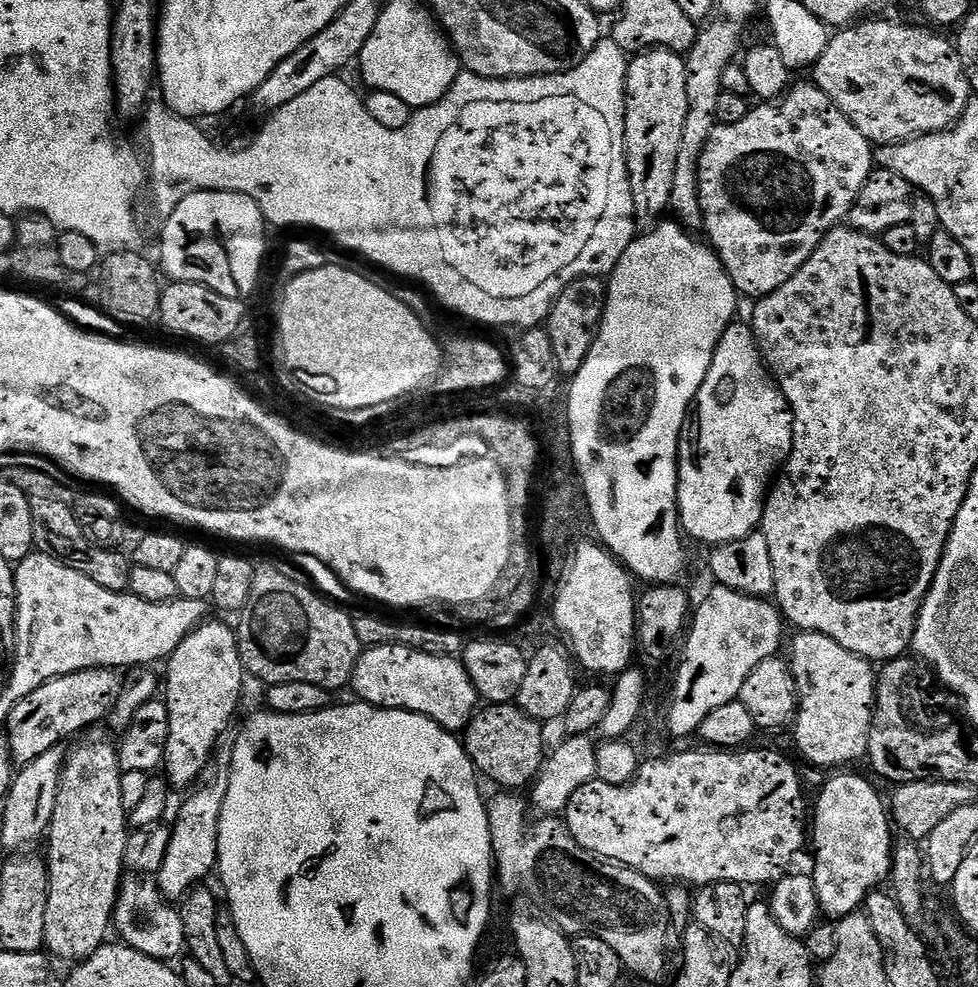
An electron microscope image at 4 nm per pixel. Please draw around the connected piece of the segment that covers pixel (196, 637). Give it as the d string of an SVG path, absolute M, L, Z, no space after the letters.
M215 618L199 624L199 626L197 626L196 629L180 643L178 650L174 650L174 654L168 657L166 667L168 667L168 696L166 695L166 703L168 705L168 713L170 714L170 738L166 742L166 754L164 755L162 772L173 789L186 788L185 790L188 790L200 780L203 773L207 770L207 766L212 760L216 745L219 740L223 738L224 734L229 731L230 726L228 726L228 723L231 722L232 715L235 714L236 707L240 704L240 691L244 688L246 673L244 670L244 663L240 657L240 647L236 641L236 632L234 631L233 625L231 628L230 625L223 624L222 621L215 620Z

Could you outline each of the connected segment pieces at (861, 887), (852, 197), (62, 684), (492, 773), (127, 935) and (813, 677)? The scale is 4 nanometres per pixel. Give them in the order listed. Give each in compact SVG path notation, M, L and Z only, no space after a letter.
M836 776L824 784L820 797L816 800L816 817L810 820L810 848L816 851L816 861L810 875L814 890L818 894L820 911L825 917L839 918L857 911L868 899L871 892L881 887L883 880L889 879L892 871L892 851L894 845L893 825L886 800L876 793L876 788L864 776Z
M815 82L807 83L793 83L779 103L757 103L757 108L755 105L749 110L746 118L742 118L742 122L717 124L700 155L698 182L700 183L700 201L704 215L704 232L706 236L709 236L707 239L710 241L711 248L716 251L716 256L723 262L726 274L732 279L732 285L736 287L737 293L741 297L769 296L774 294L774 290L778 290L778 286L790 282L790 278L794 278L796 271L810 259L814 250L818 250L820 243L828 237L828 233L834 228L841 227L847 221L848 212L854 206L862 186L866 186L866 178L874 167L874 146L864 137L862 130L858 130L858 126L854 126L854 122L850 122L850 118L846 118L846 114L842 114L842 110L838 110L838 106L834 106L830 94L822 91Z
M91 668L90 670L82 670L81 672L75 672L74 674L66 674L62 678L54 678L50 682L46 682L46 686L38 686L38 690L34 690L34 694L30 694L26 698L22 698L16 705L14 706L14 710L8 716L8 723L6 725L6 735L8 738L8 752L12 755L13 765L23 766L29 764L30 762L34 762L34 758L38 758L42 754L46 754L46 750L50 750L51 748L57 747L61 742L60 740L64 740L67 736L72 736L75 732L83 733L85 730L83 728L88 728L91 724L96 724L99 720L107 721L112 714L112 708L118 702L118 698L120 697L120 690L122 687L122 676L120 680L121 673L119 671L113 670L111 668Z
M515 703L484 706L462 733L462 743L477 773L504 790L524 790L540 775L546 759L541 721L530 718Z
M132 876L121 883L116 908L113 912L113 925L121 935L121 941L128 947L165 962L174 960L185 949L185 934L181 911L161 893L157 883L144 882L141 877Z
M797 631L795 635L790 663L796 679L798 711L794 729L796 728L796 744L800 747L801 754L820 768L836 768L839 764L863 761L868 755L872 714L876 706L877 669L858 654L846 650L846 646L838 646L834 638L826 638L826 634Z

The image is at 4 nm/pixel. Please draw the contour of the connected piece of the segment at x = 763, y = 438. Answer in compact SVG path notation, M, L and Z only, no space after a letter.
M734 322L722 334L722 338L714 350L710 370L706 370L706 378L696 395L690 418L685 420L684 428L680 431L680 465L678 466L678 490L676 491L676 508L680 512L680 526L683 535L689 541L691 541L690 539L697 540L700 544L708 544L707 546L734 542L738 538L746 538L759 529L760 521L764 518L764 501L770 491L770 485L782 465L788 460L788 455L792 449L792 439L794 438L794 418L788 408L786 398L782 394L780 385L776 383L772 373L768 370L767 364L764 363L764 358L760 354L759 346L756 345L751 327L747 323L740 323Z

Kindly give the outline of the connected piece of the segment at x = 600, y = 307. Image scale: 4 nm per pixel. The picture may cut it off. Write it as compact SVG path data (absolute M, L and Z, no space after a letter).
M583 276L570 282L570 286L566 286L566 290L562 290L562 294L552 304L546 321L546 331L550 334L550 342L554 346L557 369L563 375L565 372L565 377L575 376L582 362L586 362L596 340L596 332L600 329L607 301L605 281L599 276Z

